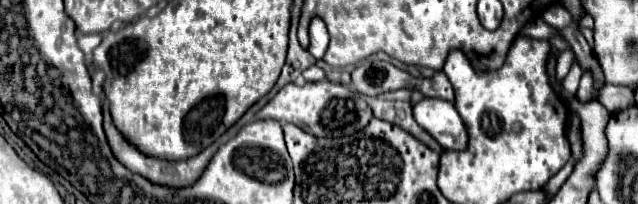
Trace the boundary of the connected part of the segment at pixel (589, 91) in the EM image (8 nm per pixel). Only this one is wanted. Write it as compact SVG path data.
M588 72L582 74L582 80L580 80L580 88L576 92L576 98L580 102L588 102L592 100L592 94L594 94L594 84L592 84L592 76L588 76Z

